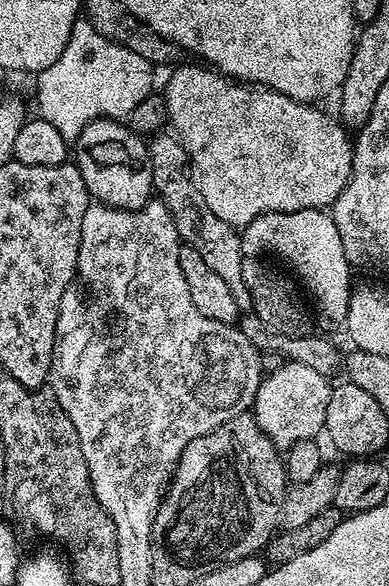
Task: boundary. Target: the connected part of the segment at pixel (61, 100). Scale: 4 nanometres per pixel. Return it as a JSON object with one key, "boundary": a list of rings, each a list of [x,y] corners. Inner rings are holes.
{"boundary":[[[78,17],[59,61],[36,76],[40,118],[55,125],[66,141],[76,141],[96,119],[128,120],[131,109],[154,90],[153,71],[154,64],[139,57],[139,53],[107,41],[107,37],[95,33],[88,19]]]}

